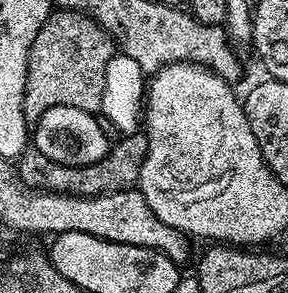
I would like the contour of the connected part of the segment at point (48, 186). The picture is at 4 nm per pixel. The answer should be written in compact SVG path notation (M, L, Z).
M137 131L133 135L121 136L118 140L98 163L84 166L60 165L36 150L27 150L19 158L18 174L33 190L62 192L66 195L98 196L106 192L131 190L139 182L142 161L148 148L148 136L145 132Z

